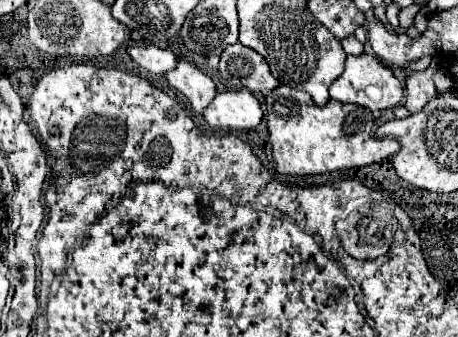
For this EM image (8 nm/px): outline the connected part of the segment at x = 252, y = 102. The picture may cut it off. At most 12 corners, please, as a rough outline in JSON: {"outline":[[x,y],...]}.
{"outline":[[249,90],[217,92],[201,116],[209,128],[249,130],[261,122]]}

